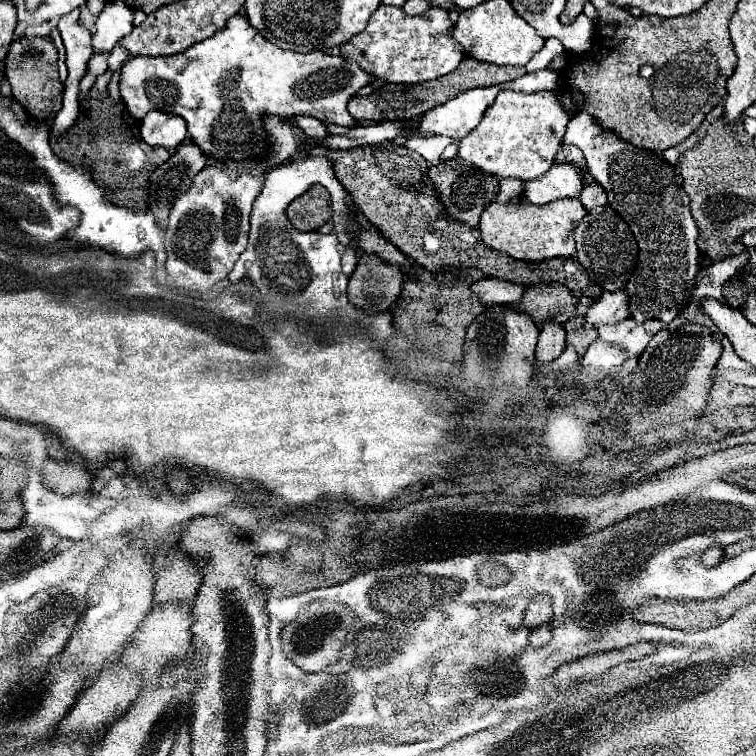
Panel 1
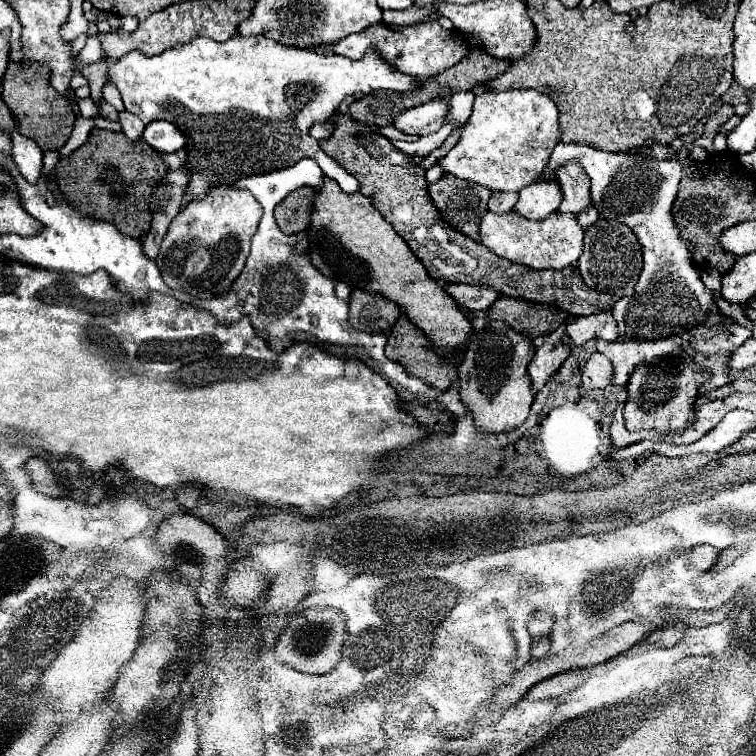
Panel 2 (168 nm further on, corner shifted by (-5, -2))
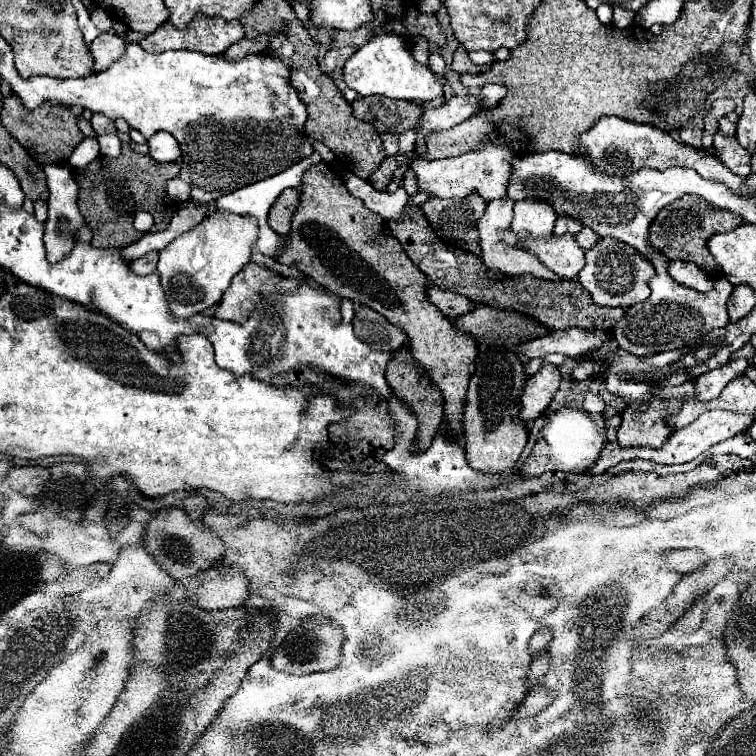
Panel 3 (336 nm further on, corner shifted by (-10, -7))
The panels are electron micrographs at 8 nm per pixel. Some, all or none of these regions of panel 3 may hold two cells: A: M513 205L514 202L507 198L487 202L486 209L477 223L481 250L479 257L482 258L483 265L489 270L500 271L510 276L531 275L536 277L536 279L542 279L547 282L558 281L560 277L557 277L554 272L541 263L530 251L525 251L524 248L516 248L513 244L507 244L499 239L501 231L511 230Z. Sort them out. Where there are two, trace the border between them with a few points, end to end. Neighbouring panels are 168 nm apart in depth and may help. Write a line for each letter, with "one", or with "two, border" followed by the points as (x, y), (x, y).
A: one

